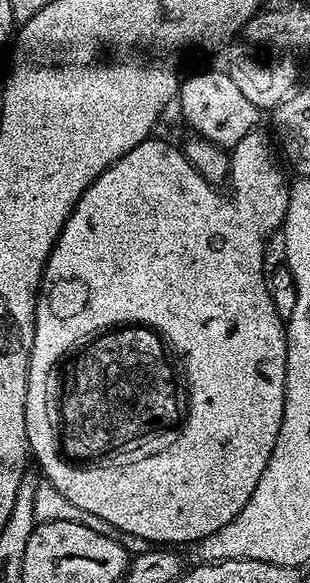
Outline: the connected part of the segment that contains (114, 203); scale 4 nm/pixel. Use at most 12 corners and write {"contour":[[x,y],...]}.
{"contour":[[266,130],[231,196],[152,137],[81,193],[33,349],[148,319],[193,412],[156,459],[38,470],[151,545],[217,533],[281,429]]}

